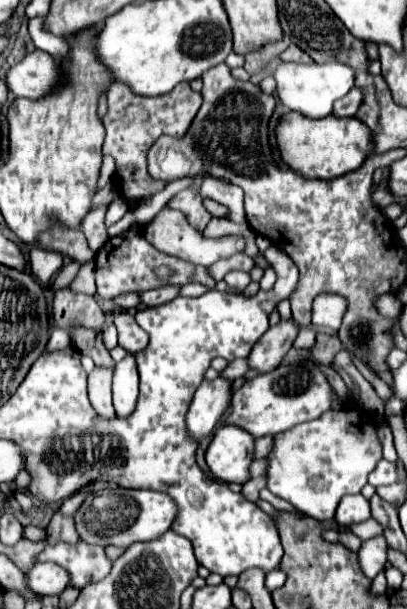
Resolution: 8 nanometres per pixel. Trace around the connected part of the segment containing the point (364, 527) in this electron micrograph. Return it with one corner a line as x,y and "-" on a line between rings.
368,519
368,521
358,523
358,525
350,525
348,531
352,531
354,535
358,535
362,541
368,541
368,539
372,539
372,537
382,535
382,527
380,527
374,519

